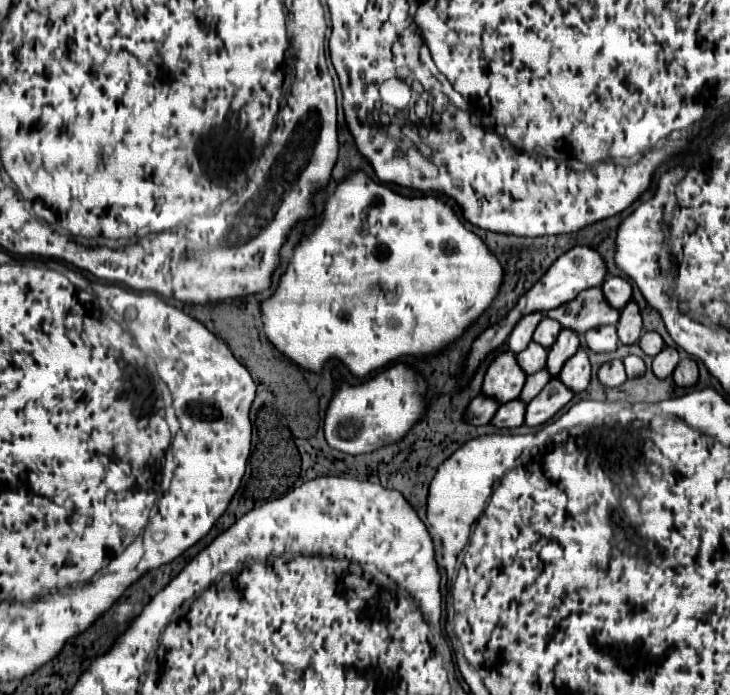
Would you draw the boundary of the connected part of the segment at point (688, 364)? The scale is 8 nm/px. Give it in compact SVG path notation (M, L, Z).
M690 358L682 360L682 362L676 366L672 378L674 378L676 386L682 386L682 388L694 386L696 380L698 380L698 366L696 366L696 362L690 360Z

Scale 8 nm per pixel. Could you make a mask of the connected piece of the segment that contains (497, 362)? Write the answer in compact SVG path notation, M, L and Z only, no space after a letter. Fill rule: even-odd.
M512 352L498 354L486 370L482 394L494 398L498 404L506 404L520 396L526 382L526 374L520 370Z

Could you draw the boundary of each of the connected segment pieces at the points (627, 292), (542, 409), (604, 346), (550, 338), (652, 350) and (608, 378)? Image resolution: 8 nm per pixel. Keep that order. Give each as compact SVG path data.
M612 276L612 278L606 278L606 280L604 280L602 292L604 292L606 302L608 302L612 308L622 310L624 304L630 302L632 286L630 286L628 280L624 280L624 278L620 278L620 276Z
M552 378L544 388L542 392L526 404L526 418L524 418L524 424L530 426L530 428L536 428L536 426L542 426L544 422L548 422L558 410L562 410L570 400L572 400L572 392L562 384L558 382L558 378Z
M600 326L600 330L592 330L584 338L586 338L588 350L592 350L596 354L614 352L618 348L618 338L616 338L614 326Z
M542 318L542 322L534 332L534 342L538 342L544 348L550 348L556 342L558 334L560 334L560 324L552 318Z
M646 332L644 336L640 336L640 342L638 344L640 344L642 352L646 356L650 356L650 358L654 358L664 348L664 342L662 342L660 334L656 334L656 332Z
M612 360L612 362L602 364L602 368L598 370L598 380L608 388L620 386L626 380L626 372L624 372L624 366L622 366L622 360Z

